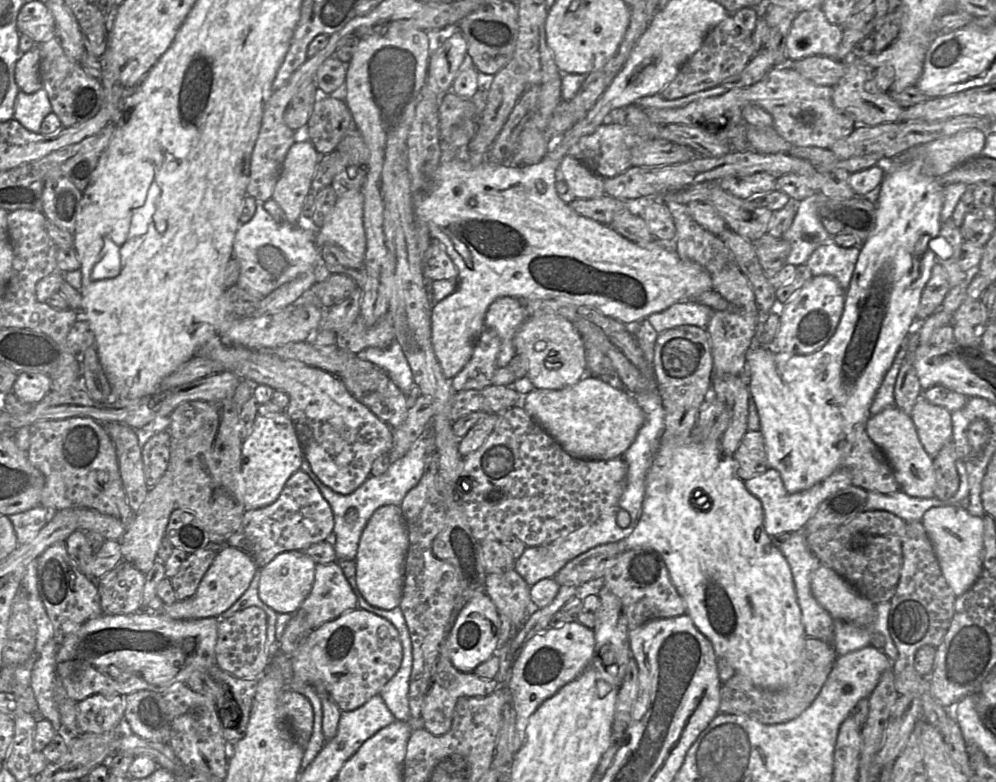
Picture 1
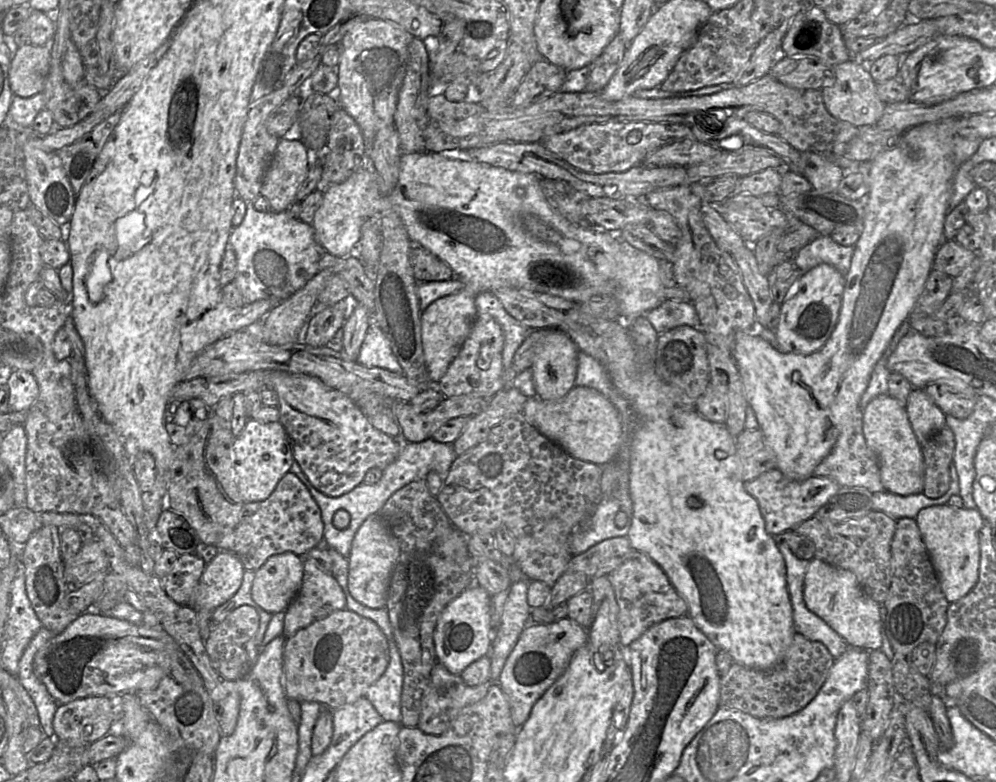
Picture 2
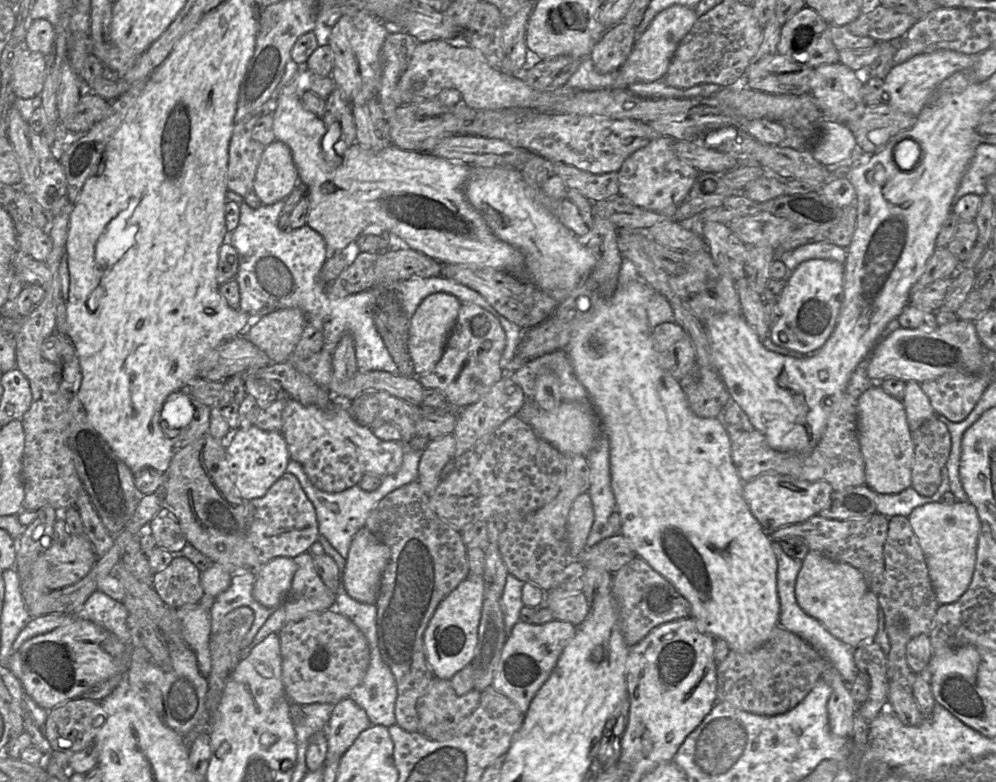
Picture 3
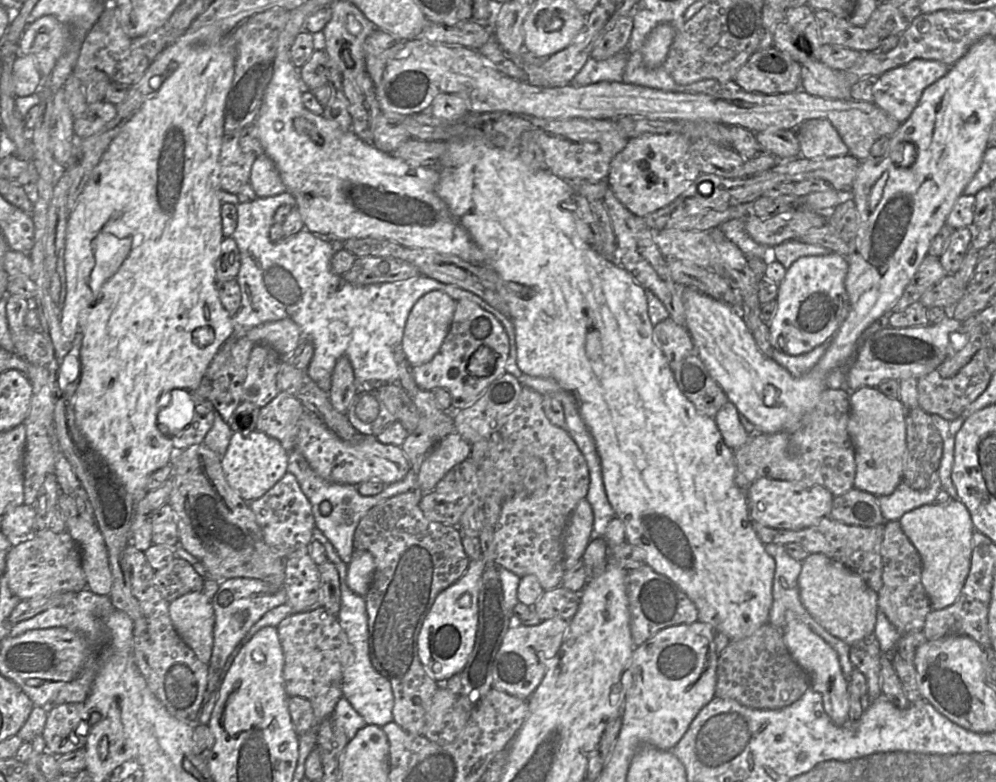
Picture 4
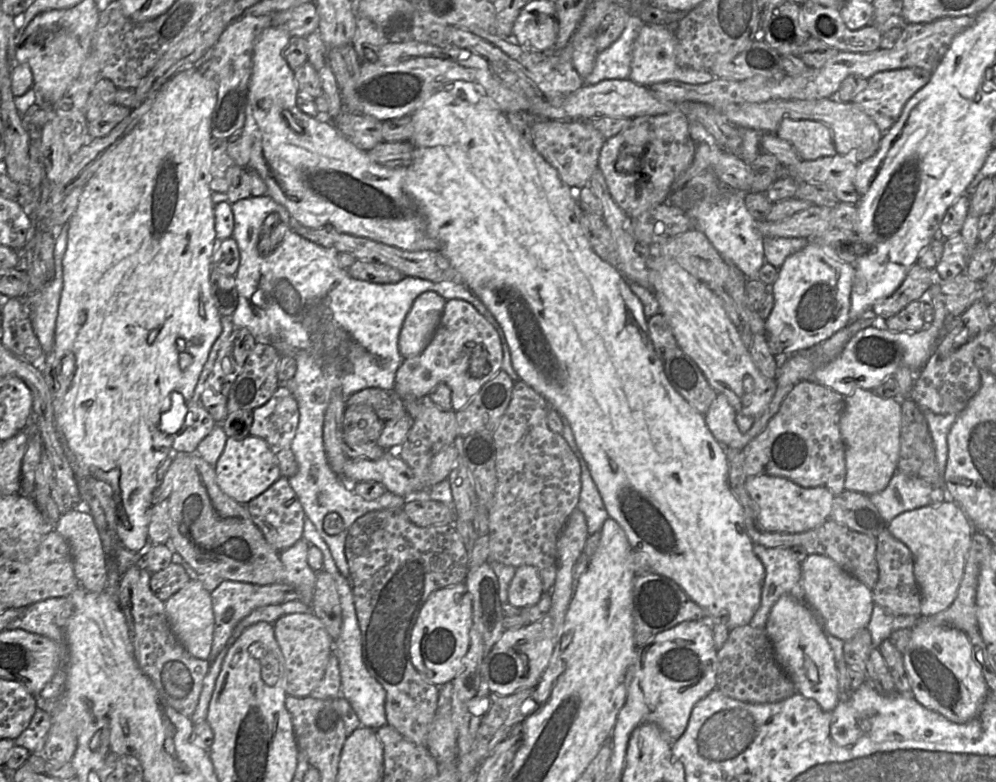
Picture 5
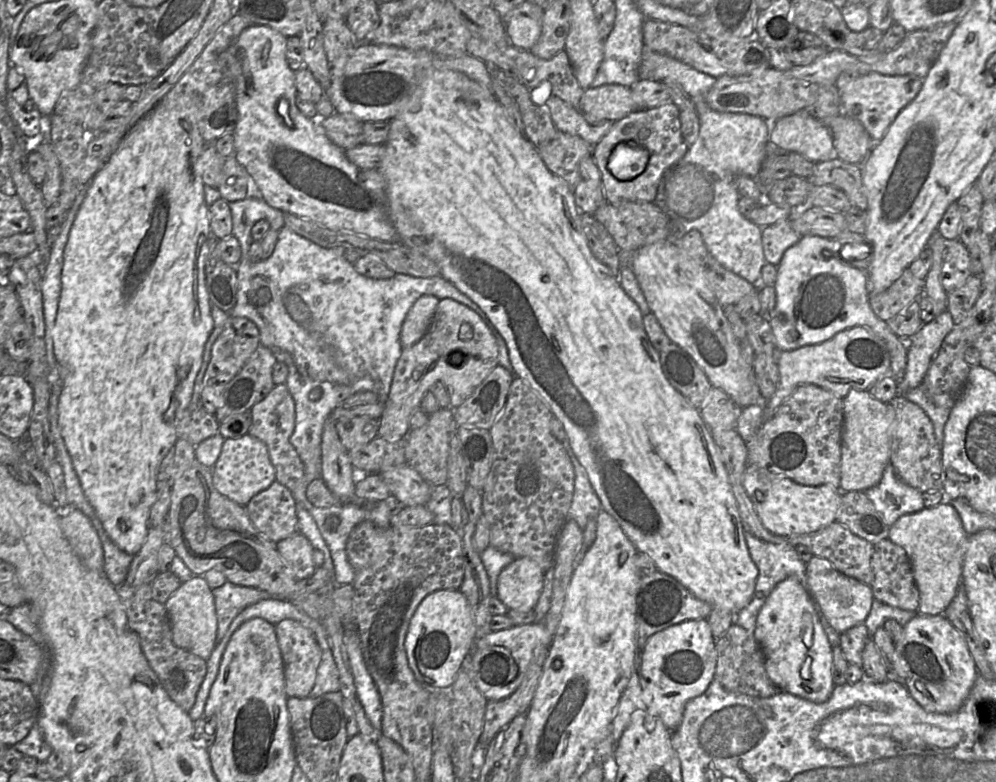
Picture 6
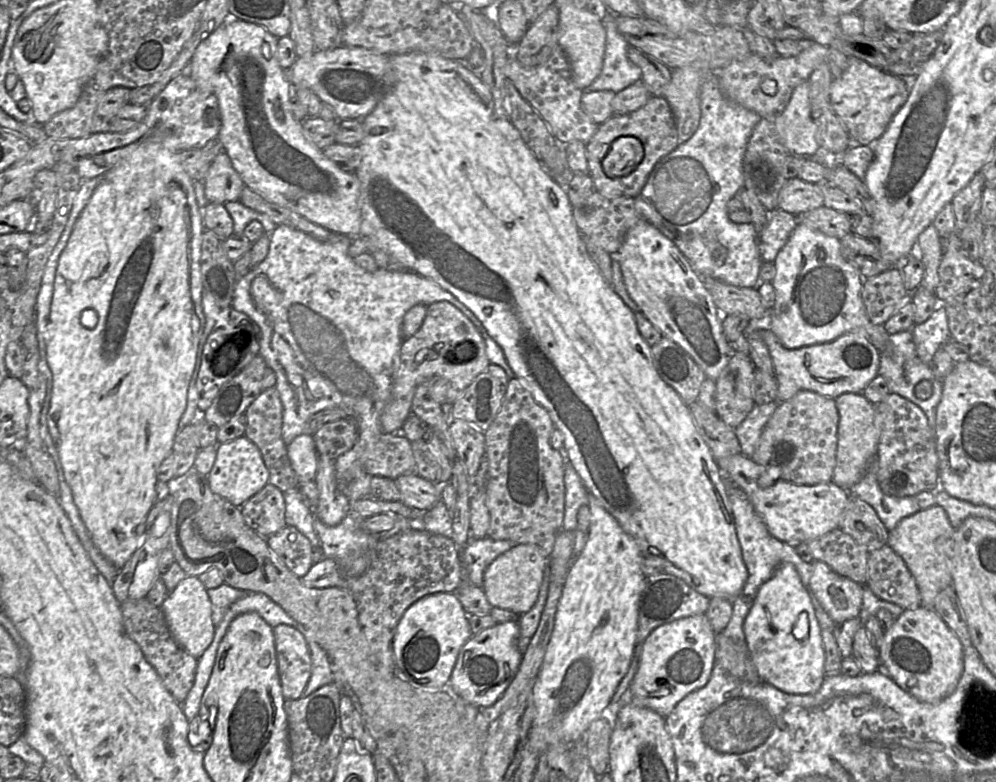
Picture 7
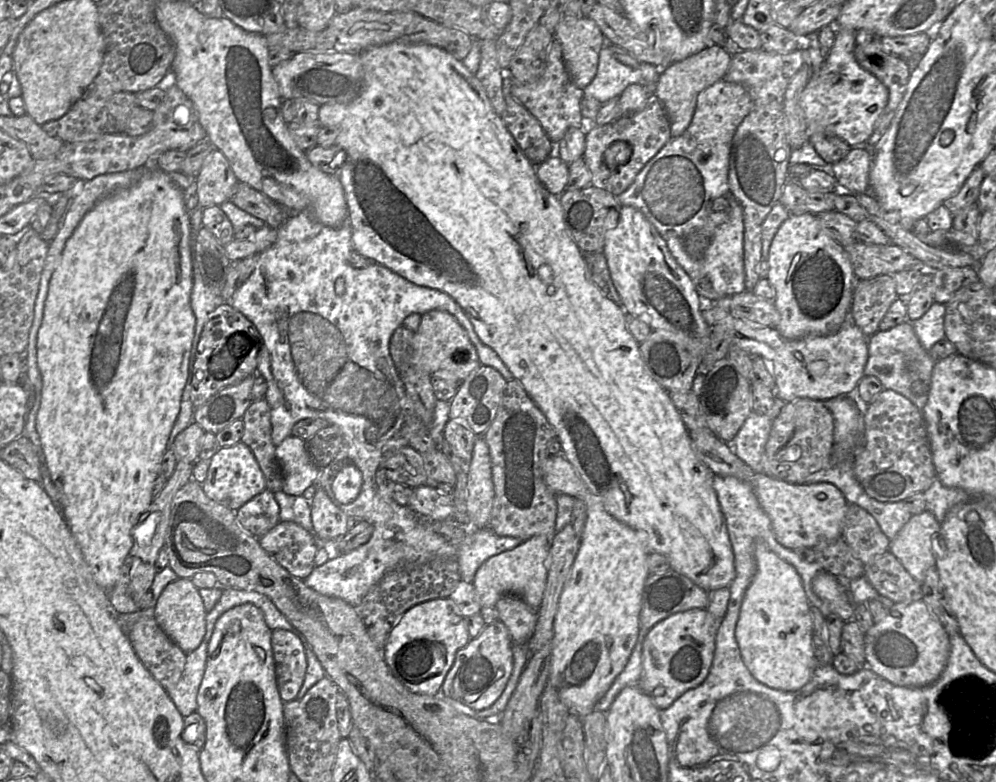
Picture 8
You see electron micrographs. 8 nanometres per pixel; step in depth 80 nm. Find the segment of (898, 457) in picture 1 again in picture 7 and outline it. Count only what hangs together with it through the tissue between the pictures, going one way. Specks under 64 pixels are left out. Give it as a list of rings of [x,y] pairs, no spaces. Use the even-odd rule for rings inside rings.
[[[844,393],[835,399],[835,403],[839,413],[839,424],[836,465],[832,481],[849,491],[866,474],[869,463],[876,455],[881,432],[874,422],[875,405],[862,393]]]

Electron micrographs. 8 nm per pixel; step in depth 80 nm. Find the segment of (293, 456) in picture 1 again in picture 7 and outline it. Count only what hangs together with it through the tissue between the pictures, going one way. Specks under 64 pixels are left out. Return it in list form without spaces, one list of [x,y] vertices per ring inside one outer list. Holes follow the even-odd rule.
[[[242,436],[226,443],[218,443],[216,459],[207,480],[215,494],[225,498],[232,505],[241,507],[268,484],[269,471],[259,448],[247,437]]]

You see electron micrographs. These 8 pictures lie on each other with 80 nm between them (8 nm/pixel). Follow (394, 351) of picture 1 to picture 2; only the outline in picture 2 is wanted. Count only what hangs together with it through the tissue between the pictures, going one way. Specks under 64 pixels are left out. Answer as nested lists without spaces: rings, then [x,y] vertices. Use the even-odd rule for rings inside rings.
[[[370,322],[357,361],[366,367],[379,367],[396,374],[404,371],[394,355],[390,341],[375,322]]]

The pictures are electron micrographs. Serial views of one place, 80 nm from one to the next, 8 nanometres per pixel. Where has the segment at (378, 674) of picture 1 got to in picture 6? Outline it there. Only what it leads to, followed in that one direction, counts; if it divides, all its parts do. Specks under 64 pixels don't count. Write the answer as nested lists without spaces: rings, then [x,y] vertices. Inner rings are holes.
[[[293,619],[275,625],[284,664],[285,692],[288,697],[309,697],[321,661],[321,648],[313,632]]]

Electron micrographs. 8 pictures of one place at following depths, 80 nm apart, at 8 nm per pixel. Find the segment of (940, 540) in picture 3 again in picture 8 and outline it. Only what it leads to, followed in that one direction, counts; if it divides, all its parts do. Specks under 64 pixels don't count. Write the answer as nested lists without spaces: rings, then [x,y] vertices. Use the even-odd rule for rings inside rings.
[[[925,510],[912,515],[890,541],[891,553],[919,583],[924,581],[927,570],[936,564],[933,539],[939,534],[940,528],[941,523],[935,515]]]

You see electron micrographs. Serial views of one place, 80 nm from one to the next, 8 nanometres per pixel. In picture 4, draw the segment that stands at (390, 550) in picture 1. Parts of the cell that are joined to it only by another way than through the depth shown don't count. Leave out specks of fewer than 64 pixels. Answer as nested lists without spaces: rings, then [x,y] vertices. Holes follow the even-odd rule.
[[[354,550],[347,568],[346,579],[349,588],[357,595],[365,597],[371,586],[375,569],[373,555],[365,550]]]

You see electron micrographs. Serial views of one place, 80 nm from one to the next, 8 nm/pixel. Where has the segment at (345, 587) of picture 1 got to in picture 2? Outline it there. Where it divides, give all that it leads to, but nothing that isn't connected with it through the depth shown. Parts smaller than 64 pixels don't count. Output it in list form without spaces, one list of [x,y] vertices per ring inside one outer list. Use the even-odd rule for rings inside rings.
[[[303,557],[303,565],[301,588],[285,611],[283,635],[286,638],[335,611],[346,609],[346,596],[335,577],[320,570],[309,558]]]

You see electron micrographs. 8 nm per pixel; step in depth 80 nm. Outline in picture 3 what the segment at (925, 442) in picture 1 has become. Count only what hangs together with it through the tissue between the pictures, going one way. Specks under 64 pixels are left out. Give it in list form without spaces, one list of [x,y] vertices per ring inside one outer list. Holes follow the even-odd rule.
[[[905,382],[903,405],[906,412],[908,426],[911,431],[919,428],[926,420],[937,416],[928,396],[923,392],[919,383]]]

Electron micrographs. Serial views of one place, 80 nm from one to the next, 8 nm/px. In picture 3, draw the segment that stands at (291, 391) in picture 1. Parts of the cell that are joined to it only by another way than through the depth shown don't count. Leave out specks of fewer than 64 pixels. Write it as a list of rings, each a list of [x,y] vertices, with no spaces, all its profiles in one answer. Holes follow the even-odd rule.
[[[331,395],[332,405],[328,409],[305,406],[287,398],[282,412],[282,434],[287,442],[292,460],[301,464],[310,481],[320,490],[338,493],[358,485],[365,475],[380,477],[393,475],[400,469],[405,454],[405,445],[397,441],[384,441],[376,437],[373,430],[359,425],[351,416],[348,406],[336,402]]]

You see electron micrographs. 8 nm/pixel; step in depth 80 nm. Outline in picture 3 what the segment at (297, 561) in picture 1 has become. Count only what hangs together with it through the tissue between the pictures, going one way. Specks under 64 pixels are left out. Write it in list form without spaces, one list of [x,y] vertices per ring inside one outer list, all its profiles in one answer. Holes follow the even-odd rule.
[[[278,557],[270,560],[256,573],[253,597],[268,608],[283,606],[295,571],[293,558]]]

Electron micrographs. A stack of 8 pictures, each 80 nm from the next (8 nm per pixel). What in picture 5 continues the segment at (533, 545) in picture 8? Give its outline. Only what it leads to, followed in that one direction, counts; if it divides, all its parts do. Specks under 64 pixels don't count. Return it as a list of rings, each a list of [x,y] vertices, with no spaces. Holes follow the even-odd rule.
[[[530,565],[516,568],[508,588],[508,603],[519,609],[535,605],[543,591],[538,570]]]

